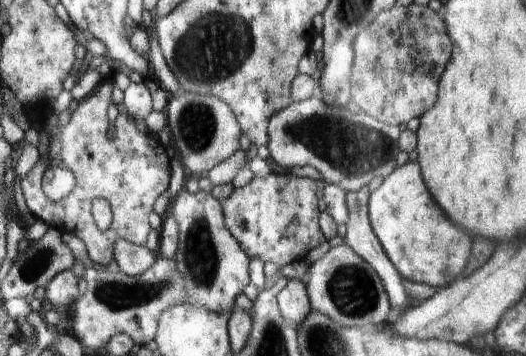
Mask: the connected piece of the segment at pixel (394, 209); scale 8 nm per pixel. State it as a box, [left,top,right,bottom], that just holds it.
[368,163,472,287]

